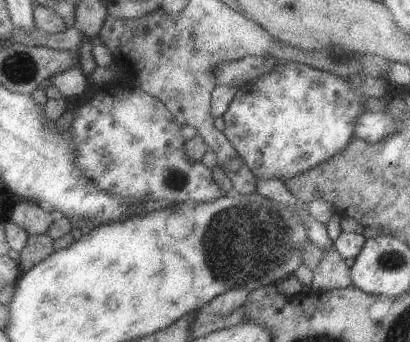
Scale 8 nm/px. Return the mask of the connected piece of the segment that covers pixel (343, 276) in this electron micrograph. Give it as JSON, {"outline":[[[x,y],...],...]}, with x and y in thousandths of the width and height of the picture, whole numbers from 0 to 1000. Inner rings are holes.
{"outline":[[[820,719],[788,731],[788,760],[768,784],[761,848],[800,854],[841,845],[856,830],[856,784],[846,778],[841,754],[827,740]]]}

